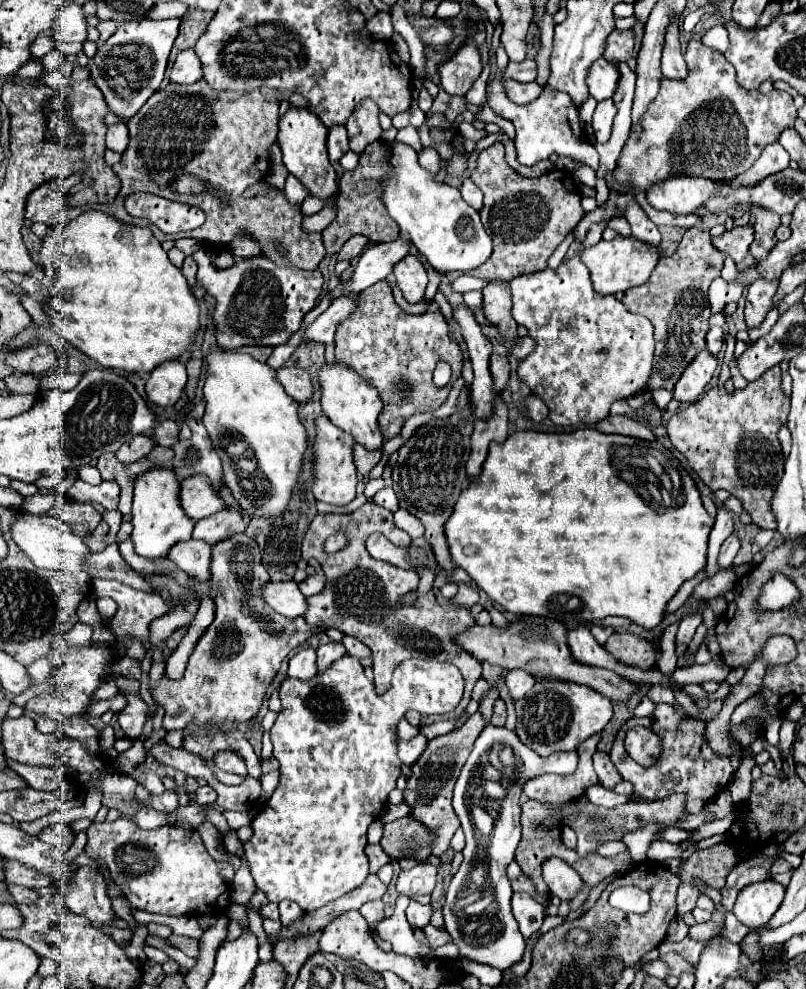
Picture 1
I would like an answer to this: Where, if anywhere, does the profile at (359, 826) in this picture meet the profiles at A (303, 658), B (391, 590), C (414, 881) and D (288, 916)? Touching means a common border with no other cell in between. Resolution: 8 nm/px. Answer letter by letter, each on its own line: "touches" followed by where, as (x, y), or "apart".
A: touches (300, 678)
B: touches (426, 658)
C: apart
D: touches (293, 901)

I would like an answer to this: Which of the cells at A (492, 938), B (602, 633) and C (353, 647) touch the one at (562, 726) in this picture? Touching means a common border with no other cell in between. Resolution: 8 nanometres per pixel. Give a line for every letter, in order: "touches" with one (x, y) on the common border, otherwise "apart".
A: touches (536, 752)
B: apart
C: apart

